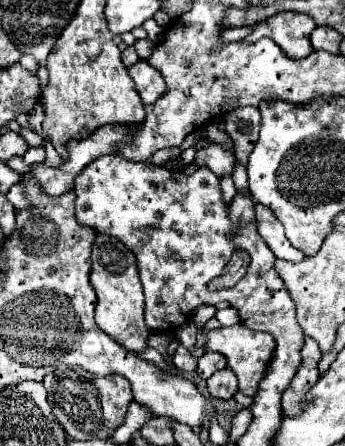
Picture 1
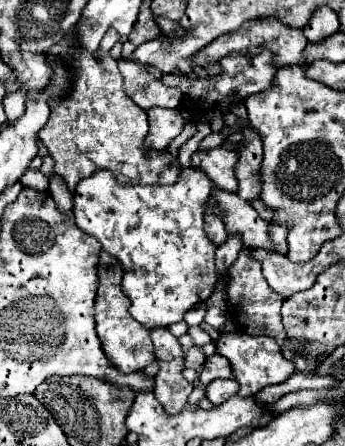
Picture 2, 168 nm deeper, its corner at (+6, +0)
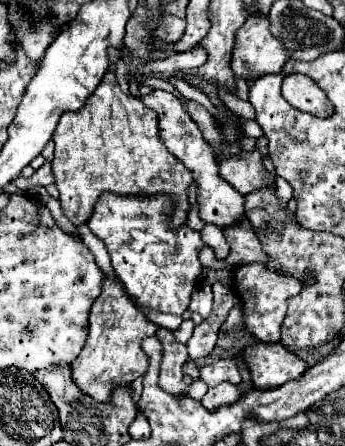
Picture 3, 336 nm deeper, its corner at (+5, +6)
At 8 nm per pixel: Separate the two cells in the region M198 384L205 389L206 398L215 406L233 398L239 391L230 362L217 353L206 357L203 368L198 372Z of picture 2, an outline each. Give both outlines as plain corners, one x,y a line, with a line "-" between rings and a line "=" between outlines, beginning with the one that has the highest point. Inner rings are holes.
220,354
206,357
203,368
198,372
198,384
203,388
217,378
233,378
230,362
=
217,378
208,384
205,389
205,395
212,405
219,406
223,404
229,398
233,398
234,395
237,395
239,391
238,382
235,378

